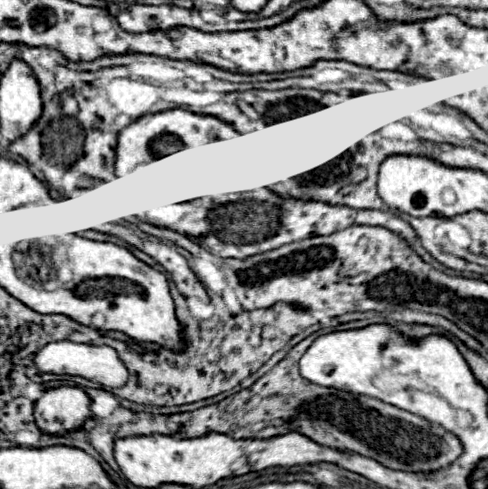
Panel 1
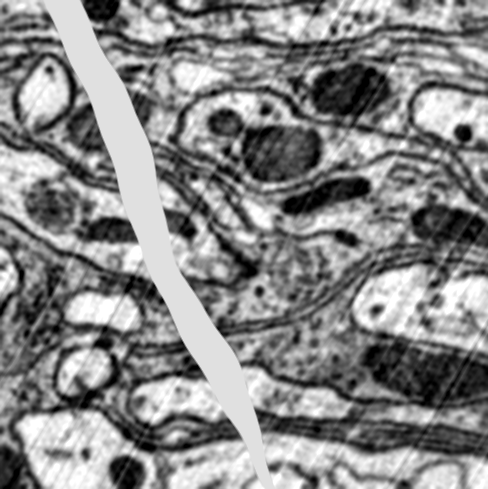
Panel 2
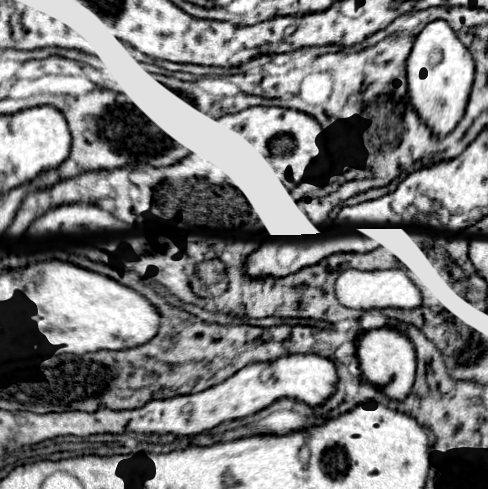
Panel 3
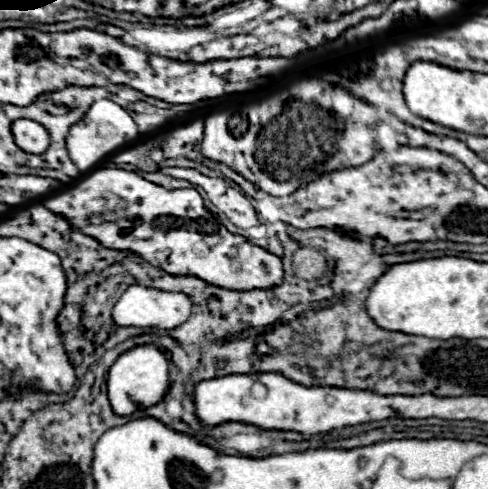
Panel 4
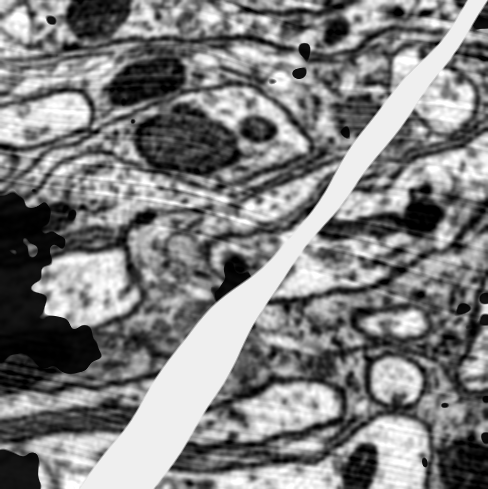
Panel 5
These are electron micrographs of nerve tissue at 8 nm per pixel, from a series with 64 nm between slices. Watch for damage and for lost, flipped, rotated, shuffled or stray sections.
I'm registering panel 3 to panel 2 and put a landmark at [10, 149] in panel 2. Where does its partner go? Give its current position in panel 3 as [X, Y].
[464, 152]

